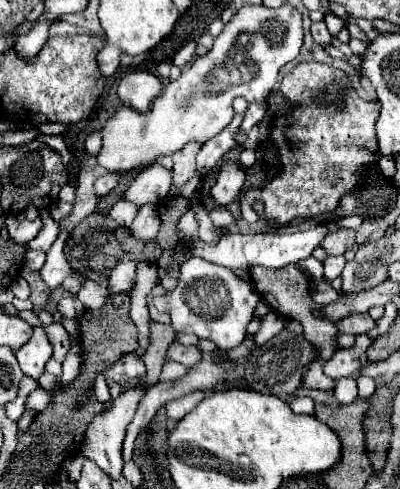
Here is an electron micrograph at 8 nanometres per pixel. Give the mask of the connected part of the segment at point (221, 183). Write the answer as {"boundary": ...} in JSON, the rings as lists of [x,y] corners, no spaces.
{"boundary":[[[226,161],[220,167],[220,173],[216,177],[216,185],[212,187],[212,197],[214,197],[216,205],[228,207],[232,201],[236,201],[236,197],[244,189],[244,181],[246,181],[244,169],[238,163]]]}

